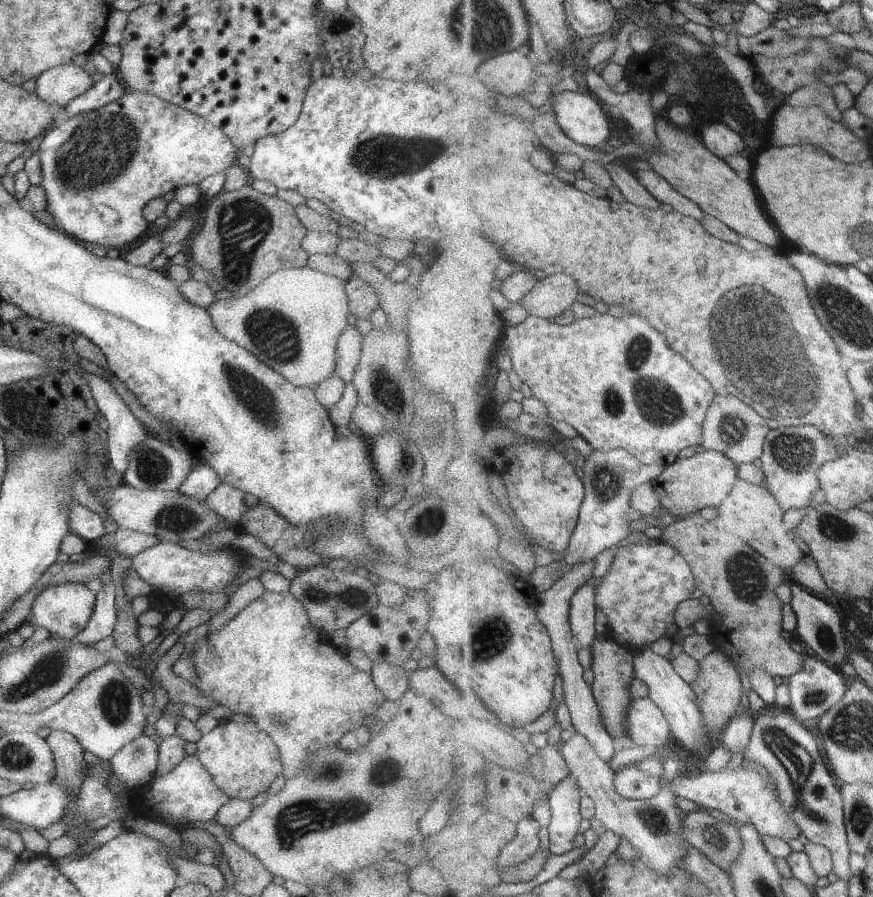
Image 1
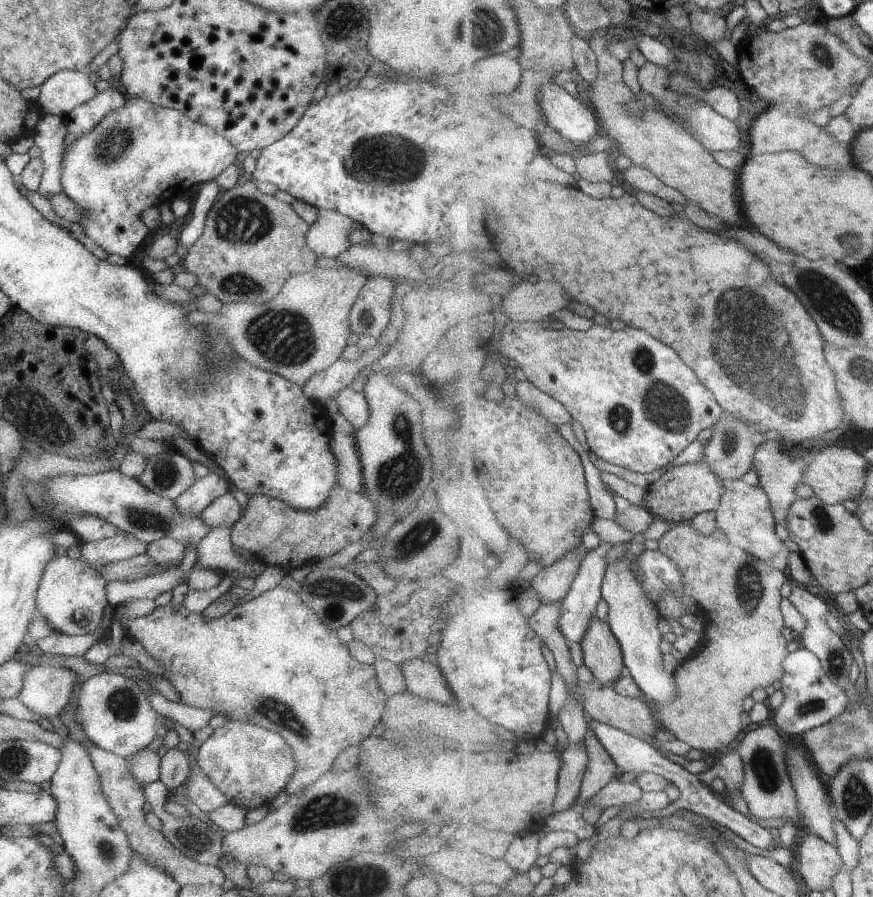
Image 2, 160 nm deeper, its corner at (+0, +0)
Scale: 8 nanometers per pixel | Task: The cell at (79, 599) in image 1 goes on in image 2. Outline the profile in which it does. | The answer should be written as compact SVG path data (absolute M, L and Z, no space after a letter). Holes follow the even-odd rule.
M54 554L46 563L36 590L36 608L43 618L52 626L53 630L66 635L83 636L92 633L99 626L103 608L107 604L105 600L106 580L81 557L71 559L67 555Z

